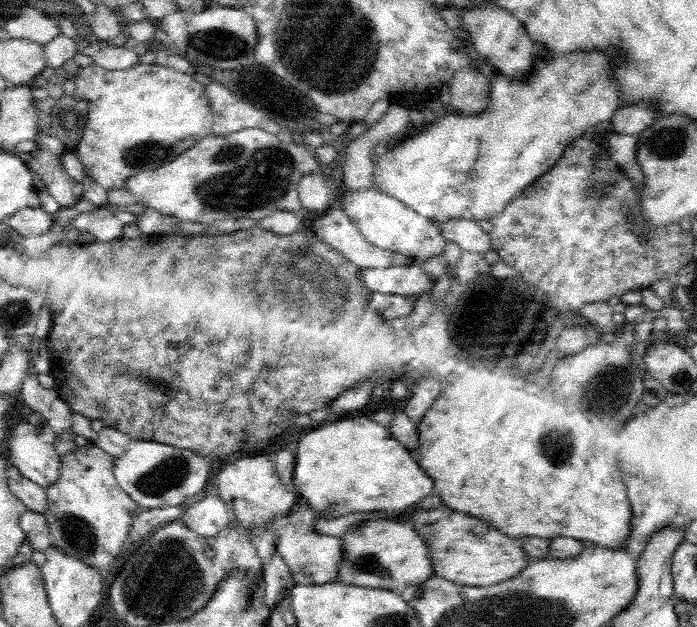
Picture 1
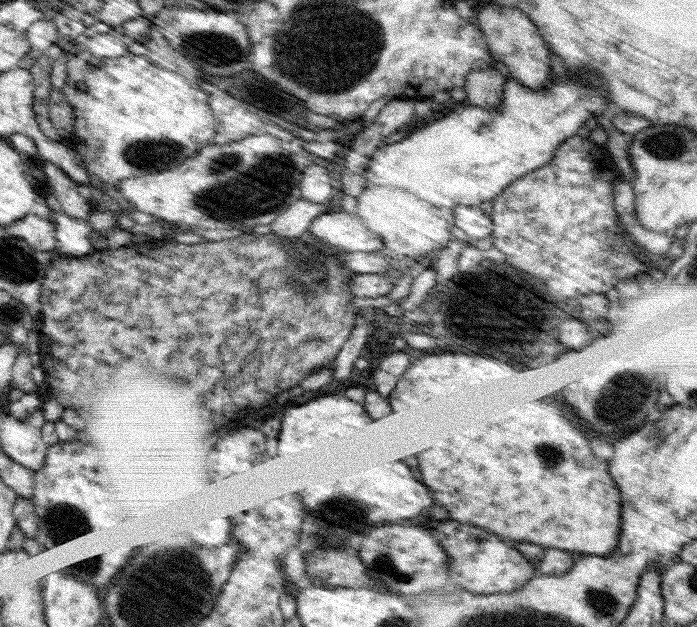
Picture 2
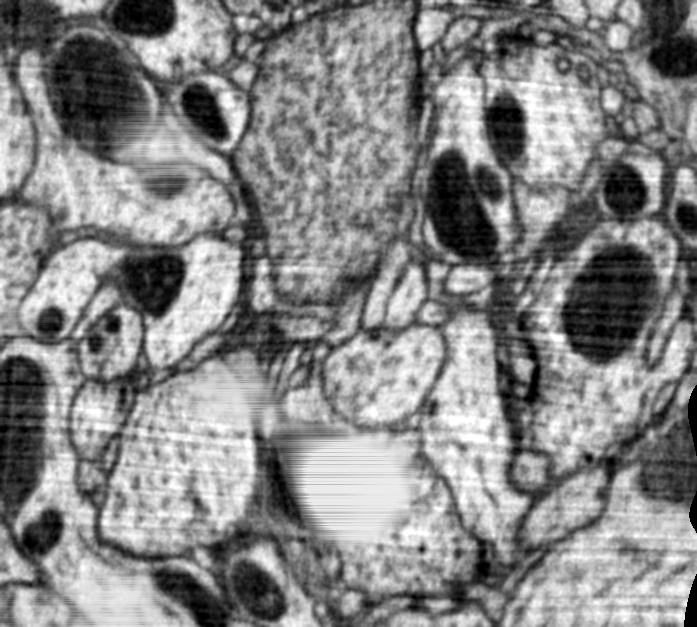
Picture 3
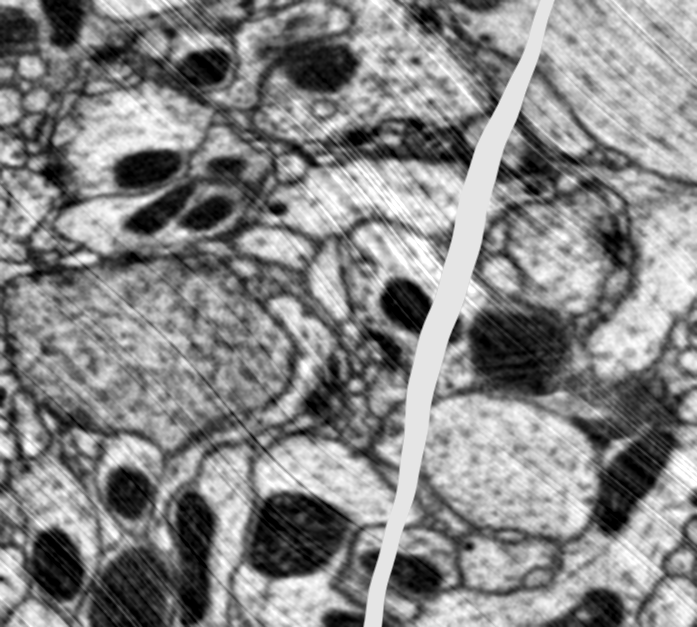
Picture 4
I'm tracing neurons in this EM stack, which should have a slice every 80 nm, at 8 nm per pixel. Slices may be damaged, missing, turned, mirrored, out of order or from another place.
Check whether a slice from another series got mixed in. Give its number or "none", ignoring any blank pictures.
none

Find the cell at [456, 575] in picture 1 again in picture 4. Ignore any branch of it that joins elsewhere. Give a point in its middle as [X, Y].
[492, 566]

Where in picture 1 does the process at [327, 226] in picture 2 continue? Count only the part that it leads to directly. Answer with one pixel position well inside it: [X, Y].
[340, 232]

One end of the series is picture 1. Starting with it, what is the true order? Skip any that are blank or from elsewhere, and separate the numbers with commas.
1, 2, 3, 4

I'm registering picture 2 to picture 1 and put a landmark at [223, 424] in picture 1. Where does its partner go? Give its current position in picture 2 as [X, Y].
[215, 403]

